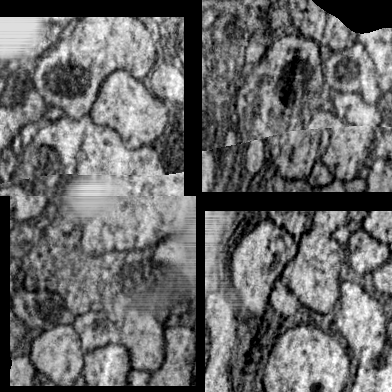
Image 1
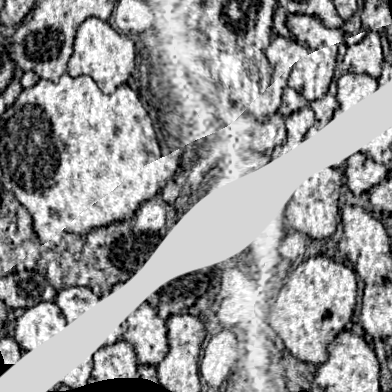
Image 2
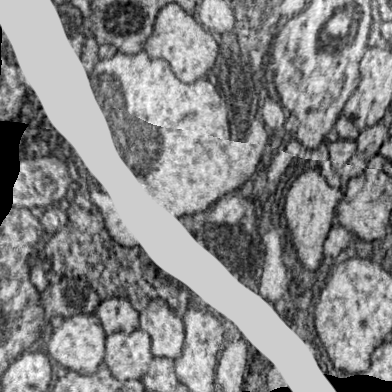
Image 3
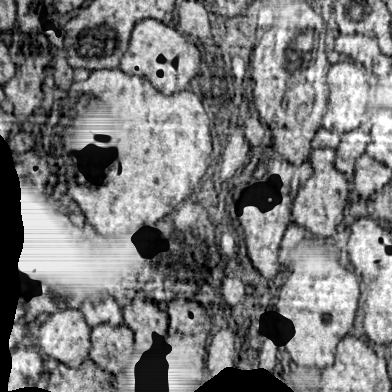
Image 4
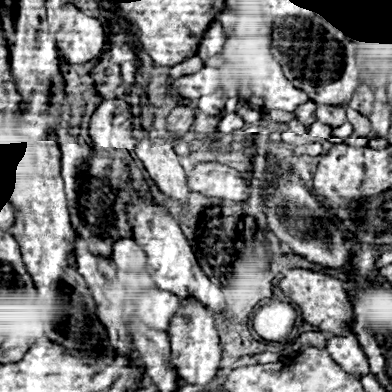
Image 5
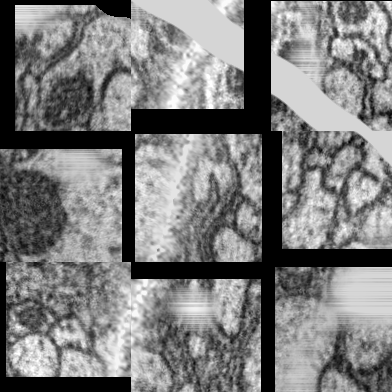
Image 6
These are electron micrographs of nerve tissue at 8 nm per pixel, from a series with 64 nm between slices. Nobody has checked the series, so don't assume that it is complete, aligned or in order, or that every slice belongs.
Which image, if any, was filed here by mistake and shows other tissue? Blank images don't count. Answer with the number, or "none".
5

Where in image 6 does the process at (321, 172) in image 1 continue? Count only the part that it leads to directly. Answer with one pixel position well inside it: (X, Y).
(314, 159)

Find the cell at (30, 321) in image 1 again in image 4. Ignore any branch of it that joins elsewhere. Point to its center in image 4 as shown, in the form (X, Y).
(54, 294)

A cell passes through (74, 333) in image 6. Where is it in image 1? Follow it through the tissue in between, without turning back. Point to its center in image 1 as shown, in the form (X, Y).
(97, 331)

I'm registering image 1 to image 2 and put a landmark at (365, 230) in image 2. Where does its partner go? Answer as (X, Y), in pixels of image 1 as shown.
(365, 308)

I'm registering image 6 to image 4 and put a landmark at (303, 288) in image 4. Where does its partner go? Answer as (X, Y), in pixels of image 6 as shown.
(282, 327)

